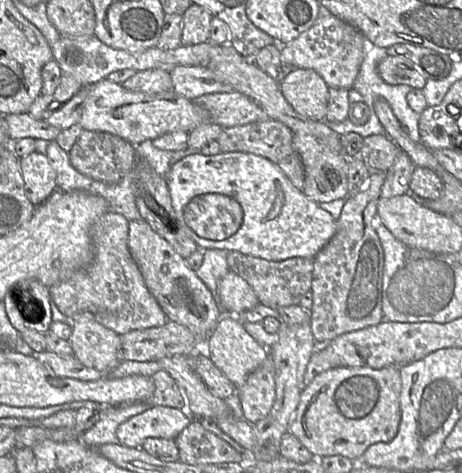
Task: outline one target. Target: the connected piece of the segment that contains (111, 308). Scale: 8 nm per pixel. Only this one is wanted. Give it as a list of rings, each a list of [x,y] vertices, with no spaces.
[[[108,211],[102,215],[91,228],[94,248],[92,263],[83,269],[74,271],[68,278],[48,288],[51,301],[62,314],[73,318],[80,313],[90,313],[97,322],[118,335],[123,335],[131,330],[161,327],[168,322],[167,316],[147,288],[143,275],[130,254],[128,249],[128,223],[126,217],[120,213]]]

